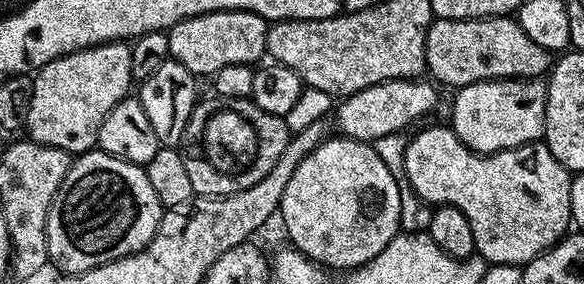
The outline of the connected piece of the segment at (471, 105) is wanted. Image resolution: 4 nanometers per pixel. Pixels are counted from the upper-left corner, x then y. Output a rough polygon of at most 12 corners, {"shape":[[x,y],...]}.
{"shape":[[547,83],[458,87],[449,125],[477,155],[543,138]]}

